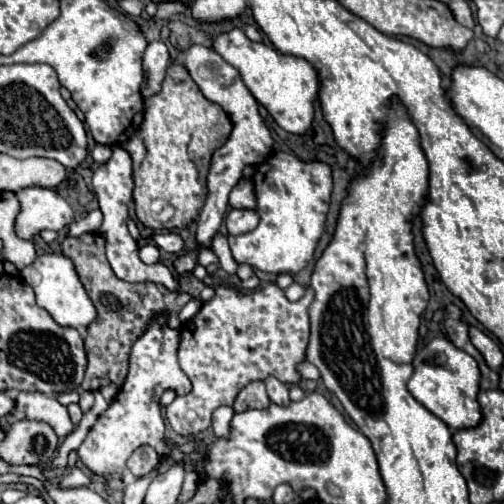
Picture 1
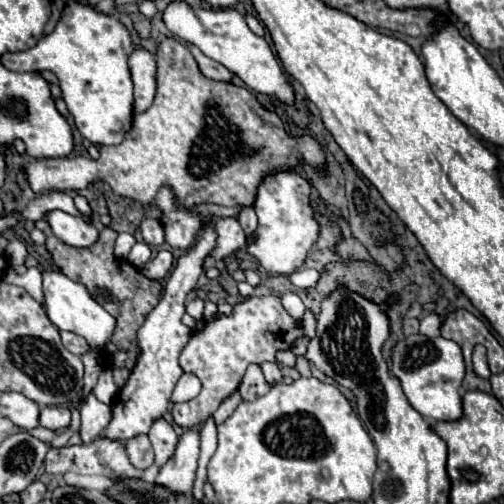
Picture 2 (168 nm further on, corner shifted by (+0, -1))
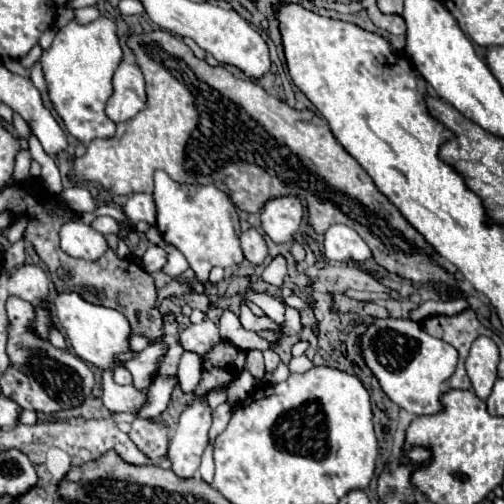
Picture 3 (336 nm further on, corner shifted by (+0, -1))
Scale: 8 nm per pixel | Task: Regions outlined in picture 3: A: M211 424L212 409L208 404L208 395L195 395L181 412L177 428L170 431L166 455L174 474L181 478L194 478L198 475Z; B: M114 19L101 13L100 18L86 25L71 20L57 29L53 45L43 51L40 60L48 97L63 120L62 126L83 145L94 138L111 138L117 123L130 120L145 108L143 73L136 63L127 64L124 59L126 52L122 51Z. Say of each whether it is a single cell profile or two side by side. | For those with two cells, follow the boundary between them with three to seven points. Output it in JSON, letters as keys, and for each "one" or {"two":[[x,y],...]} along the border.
{"A":"one","B":{"two":[[124,59],[112,73],[112,92],[104,105],[104,113],[115,125]]}}

